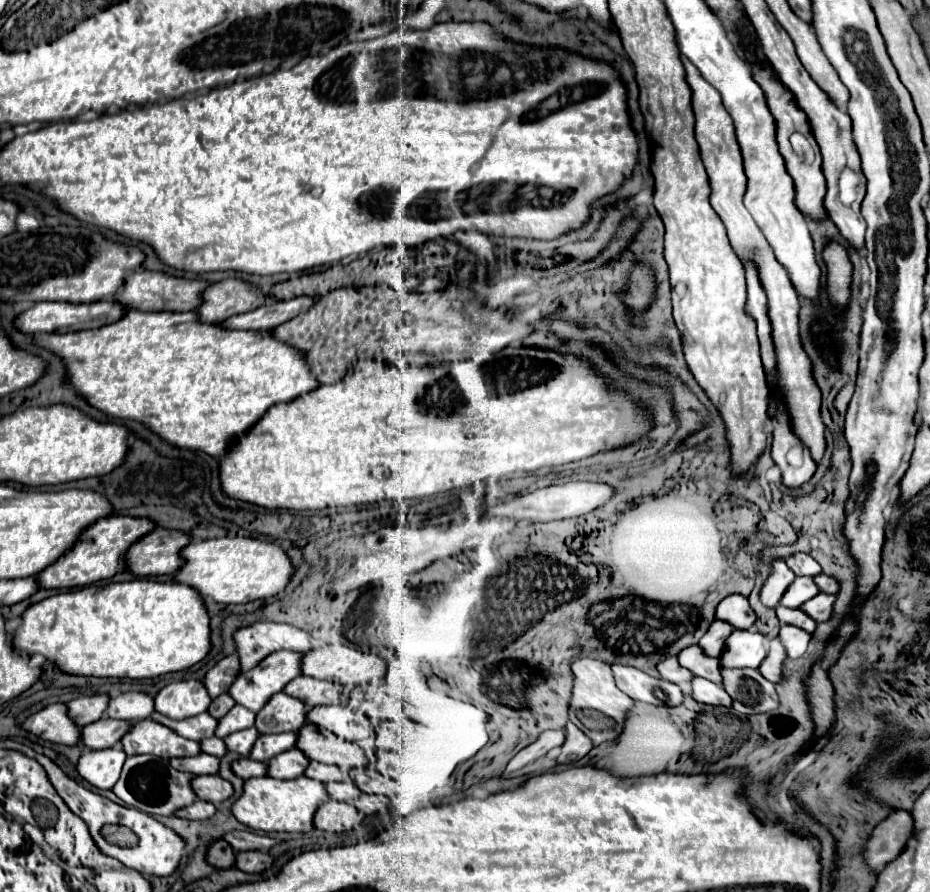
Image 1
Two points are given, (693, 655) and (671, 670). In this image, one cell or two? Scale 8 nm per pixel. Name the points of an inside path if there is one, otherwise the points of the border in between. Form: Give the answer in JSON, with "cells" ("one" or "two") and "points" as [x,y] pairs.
{"cells":"two","points":[[677,656],[678,660],[680,661],[680,664],[685,669],[691,670],[695,674],[695,677]]}

